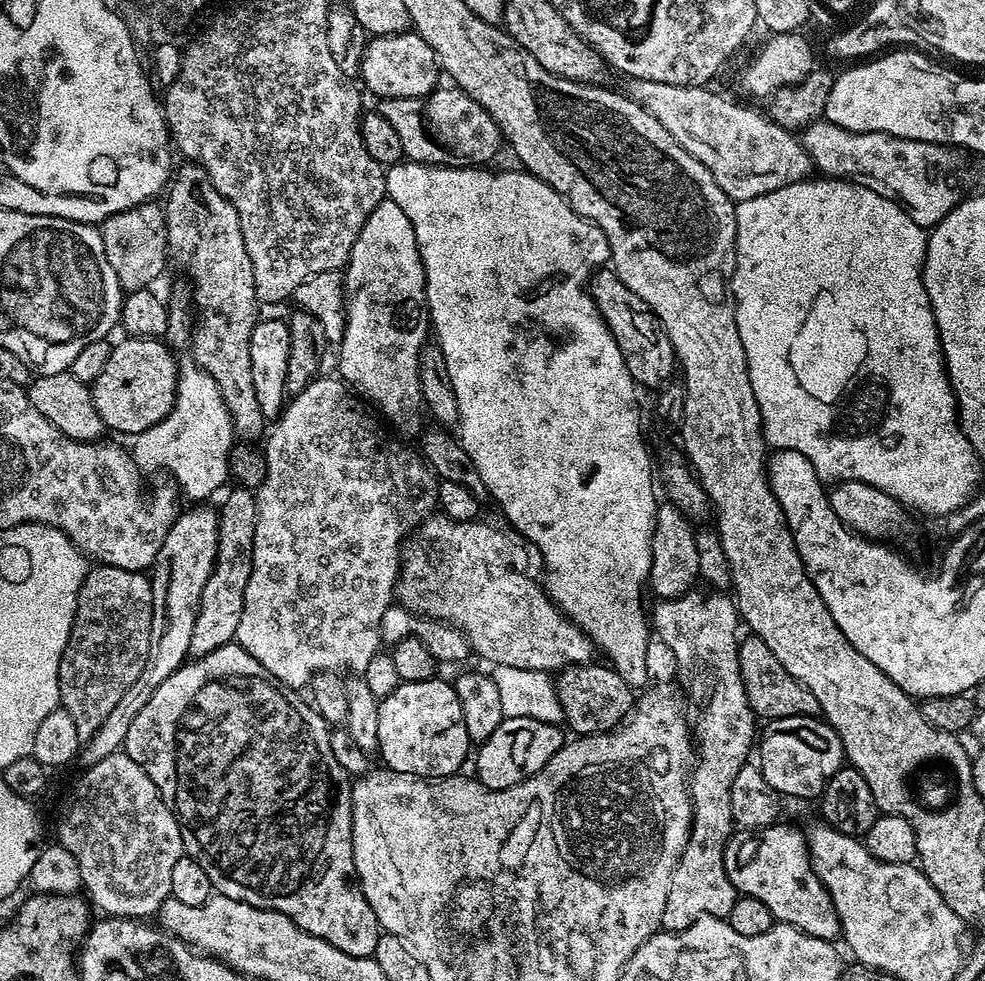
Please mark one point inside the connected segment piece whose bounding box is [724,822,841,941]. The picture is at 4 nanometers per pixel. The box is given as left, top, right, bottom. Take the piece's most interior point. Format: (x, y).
(778, 871)

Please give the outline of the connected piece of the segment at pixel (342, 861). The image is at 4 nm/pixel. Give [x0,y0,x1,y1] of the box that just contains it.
[124,644,382,957]

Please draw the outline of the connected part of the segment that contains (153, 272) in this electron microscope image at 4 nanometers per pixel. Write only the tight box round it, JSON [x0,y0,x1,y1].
[99,203,169,293]

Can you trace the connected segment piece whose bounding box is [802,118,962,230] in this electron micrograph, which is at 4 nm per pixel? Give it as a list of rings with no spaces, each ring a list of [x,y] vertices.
[[[823,118],[803,129],[802,143],[817,173],[834,180],[850,180],[854,184],[866,186],[866,190],[874,190],[874,194],[899,204],[922,229],[935,228],[937,222],[946,218],[946,214],[950,214],[950,210],[962,199],[961,193],[952,189],[952,180],[948,177],[960,164],[962,152],[959,147],[891,136],[885,132],[851,132]]]

